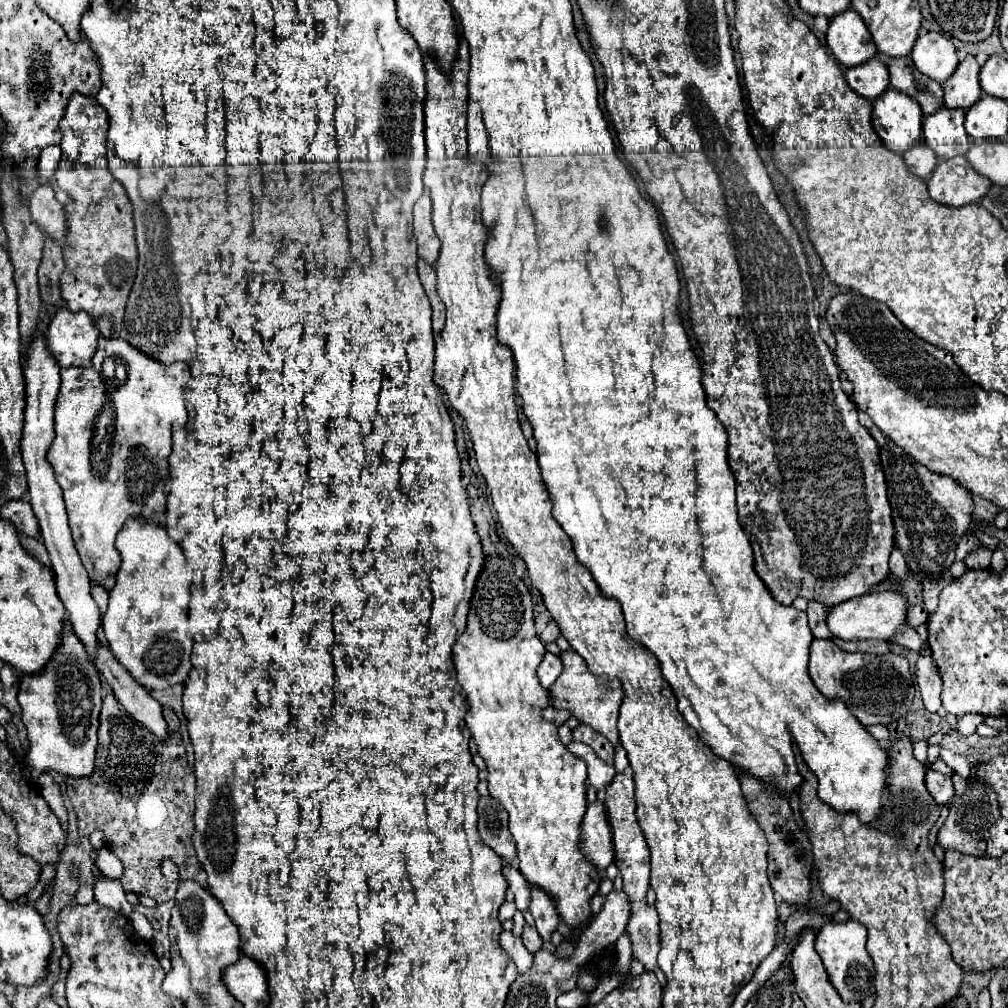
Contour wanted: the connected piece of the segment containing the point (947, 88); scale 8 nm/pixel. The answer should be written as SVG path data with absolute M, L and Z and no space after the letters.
M966 56L956 72L942 84L944 90L944 106L946 108L962 108L968 110L976 100L980 100L982 90L978 86L978 72L980 64L974 56Z

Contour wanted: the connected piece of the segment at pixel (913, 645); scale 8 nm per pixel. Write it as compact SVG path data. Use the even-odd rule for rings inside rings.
M868 592L858 598L852 598L848 602L842 602L840 606L834 606L828 610L828 628L836 638L842 640L884 640L898 646L904 646L912 652L920 652L926 648L926 640L918 636L918 632L906 624L906 612L908 612L908 598L898 592Z

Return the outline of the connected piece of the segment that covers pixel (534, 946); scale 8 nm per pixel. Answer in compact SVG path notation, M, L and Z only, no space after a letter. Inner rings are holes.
M530 926L524 928L524 932L522 932L522 940L524 940L524 946L526 946L532 954L538 952L538 950L542 948L542 940L540 940L538 932L536 932L534 928L530 928Z

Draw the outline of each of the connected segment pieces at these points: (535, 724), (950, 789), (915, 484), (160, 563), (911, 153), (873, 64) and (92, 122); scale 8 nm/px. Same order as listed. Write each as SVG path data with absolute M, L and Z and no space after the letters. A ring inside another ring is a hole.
M488 556L484 572L476 582L476 592L468 614L468 628L452 648L458 684L470 704L470 710L466 712L466 726L478 746L478 754L486 762L488 790L510 814L510 832L516 840L520 860L518 868L522 876L530 884L550 894L558 916L568 928L584 928L592 920L590 900L598 892L602 880L600 872L592 868L594 864L580 850L580 824L588 804L586 762L570 754L570 750L558 738L556 724L542 718L542 710L552 706L550 690L546 690L536 676L536 668L540 666L544 654L546 648L534 630L532 596L526 584L516 576L512 562L500 556Z
M928 770L926 772L926 788L928 792L932 794L932 798L944 806L948 804L952 798L954 798L954 786L952 786L952 778L950 776L944 776L940 772L934 772L934 770Z
M894 442L880 452L880 462L888 486L888 502L892 506L892 520L898 546L908 562L908 568L920 578L924 586L924 606L932 614L938 606L940 592L954 580L950 564L960 538L970 530L974 520L974 500L966 488L948 476L938 476L912 460Z
M132 518L124 524L116 538L116 550L120 552L122 564L116 576L116 586L110 592L110 604L102 618L102 628L116 660L132 674L132 678L152 690L166 690L174 684L182 684L190 672L192 636L188 632L188 600L192 568L182 548L164 532L162 526L150 526L146 520Z
M916 144L908 152L904 152L904 162L912 174L920 178L928 178L932 174L932 168L938 164L938 158L928 146Z
M878 58L848 68L844 78L846 84L866 100L876 100L876 96L888 88L888 70Z
M72 96L60 128L62 128L62 142L60 142L62 160L50 184L56 192L56 198L64 206L66 228L68 228L66 242L64 242L66 270L60 276L62 298L66 302L66 308L72 312L84 310L94 318L110 314L112 328L114 332L118 332L122 328L124 306L126 306L130 288L134 284L138 252L136 252L136 240L134 240L133 208L130 208L130 200L126 196L124 186L108 172L108 160L106 160L108 114L104 112L104 108L100 108L94 102L92 96Z

